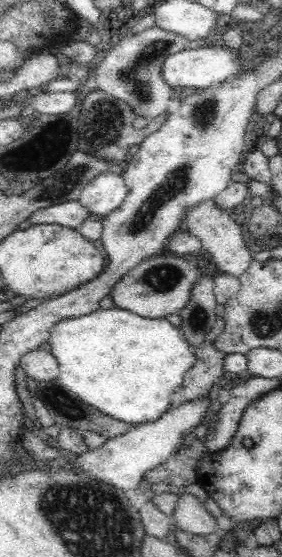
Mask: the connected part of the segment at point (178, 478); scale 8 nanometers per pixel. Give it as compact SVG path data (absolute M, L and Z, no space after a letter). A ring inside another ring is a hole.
M185 433L180 444L181 446L167 458L165 463L145 473L143 478L146 482L151 482L151 485L167 483L182 489L184 486L197 482L197 462L207 457L209 451L200 439L193 436L193 433Z

